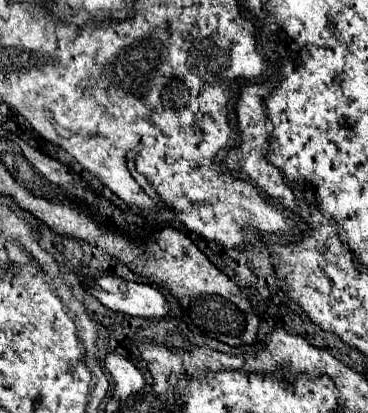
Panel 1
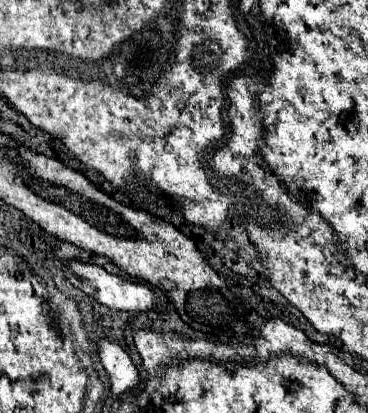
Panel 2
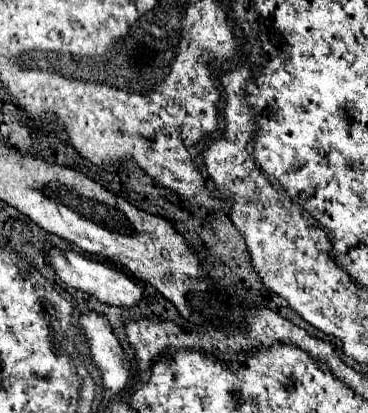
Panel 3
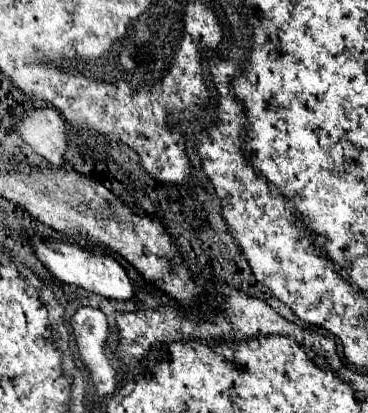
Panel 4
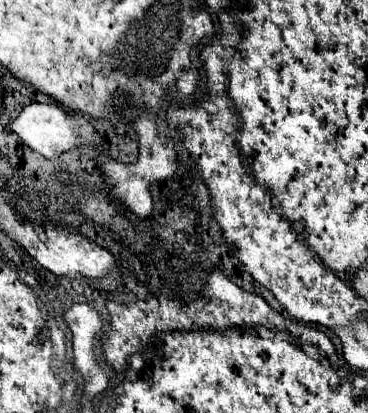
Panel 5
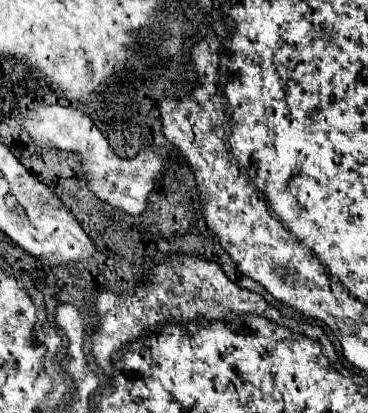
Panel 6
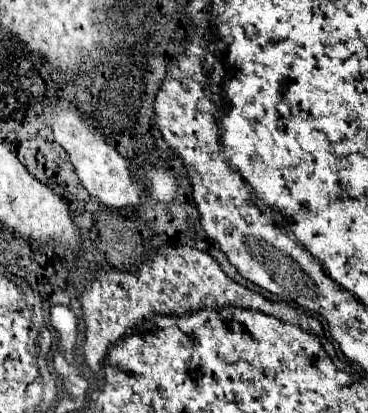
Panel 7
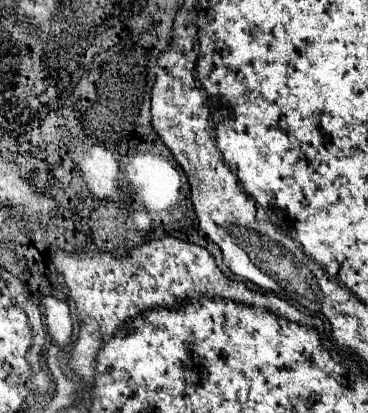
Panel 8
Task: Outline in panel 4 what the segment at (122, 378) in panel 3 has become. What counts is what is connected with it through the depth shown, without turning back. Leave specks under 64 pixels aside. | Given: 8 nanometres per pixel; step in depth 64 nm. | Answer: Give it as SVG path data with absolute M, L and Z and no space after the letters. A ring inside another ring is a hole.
M82 306L72 316L82 362L90 368L96 392L112 394L118 386L118 372L108 358L108 322L106 316L90 306Z

